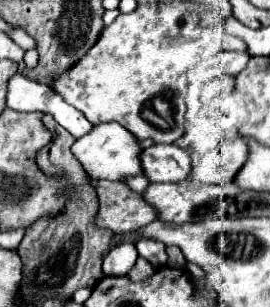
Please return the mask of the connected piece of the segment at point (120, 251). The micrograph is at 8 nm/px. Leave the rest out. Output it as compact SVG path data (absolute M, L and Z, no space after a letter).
M120 244L112 248L112 252L104 258L104 274L106 276L126 276L138 260L138 252L134 244Z

